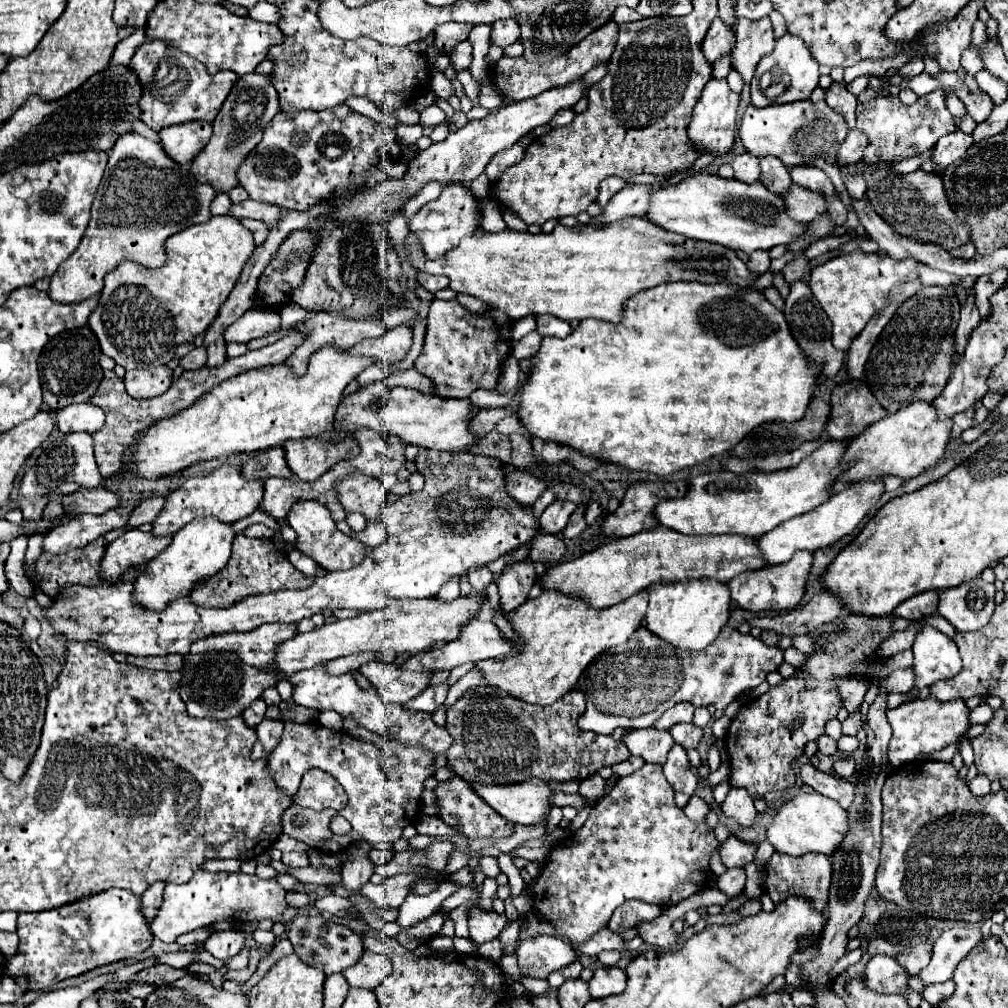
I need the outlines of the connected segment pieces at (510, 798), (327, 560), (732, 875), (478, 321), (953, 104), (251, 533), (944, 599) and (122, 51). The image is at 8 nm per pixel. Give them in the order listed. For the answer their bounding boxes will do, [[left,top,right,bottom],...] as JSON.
[[473,780,553,824],[287,500,369,572],[717,868,745,898],[415,300,511,398],[945,88,967,118],[243,524,273,540],[939,578,995,632],[111,28,145,66]]

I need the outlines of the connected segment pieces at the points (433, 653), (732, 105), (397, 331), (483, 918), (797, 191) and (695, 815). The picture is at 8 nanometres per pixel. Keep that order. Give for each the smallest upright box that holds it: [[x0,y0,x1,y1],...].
[[401,618,511,672],[687,80,739,158],[349,324,413,374],[469,908,507,944],[783,184,829,222],[685,796,709,822]]

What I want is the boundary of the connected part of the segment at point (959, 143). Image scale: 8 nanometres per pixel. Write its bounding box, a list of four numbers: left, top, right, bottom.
[931,130,973,174]

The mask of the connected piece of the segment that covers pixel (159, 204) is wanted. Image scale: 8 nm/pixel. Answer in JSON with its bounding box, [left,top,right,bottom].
[49,132,215,304]

